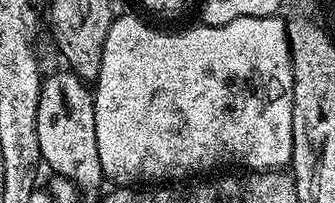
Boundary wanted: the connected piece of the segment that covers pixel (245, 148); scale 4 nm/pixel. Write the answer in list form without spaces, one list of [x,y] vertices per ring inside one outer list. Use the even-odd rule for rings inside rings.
[[[117,16],[106,36],[105,50],[102,51],[101,73],[94,82],[96,110],[94,123],[98,135],[98,159],[102,159],[105,178],[116,187],[132,187],[137,183],[180,183],[192,179],[195,173],[208,175],[219,165],[241,165],[244,171],[280,171],[292,159],[292,48],[288,45],[288,27],[279,16],[243,17],[234,19],[222,27],[197,23],[193,29],[181,33],[163,33],[151,29],[136,17]]]

